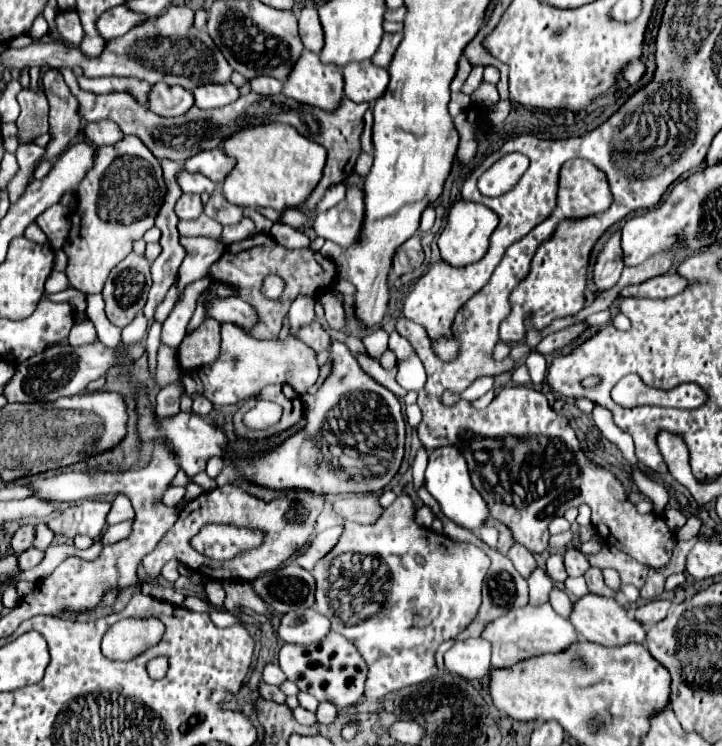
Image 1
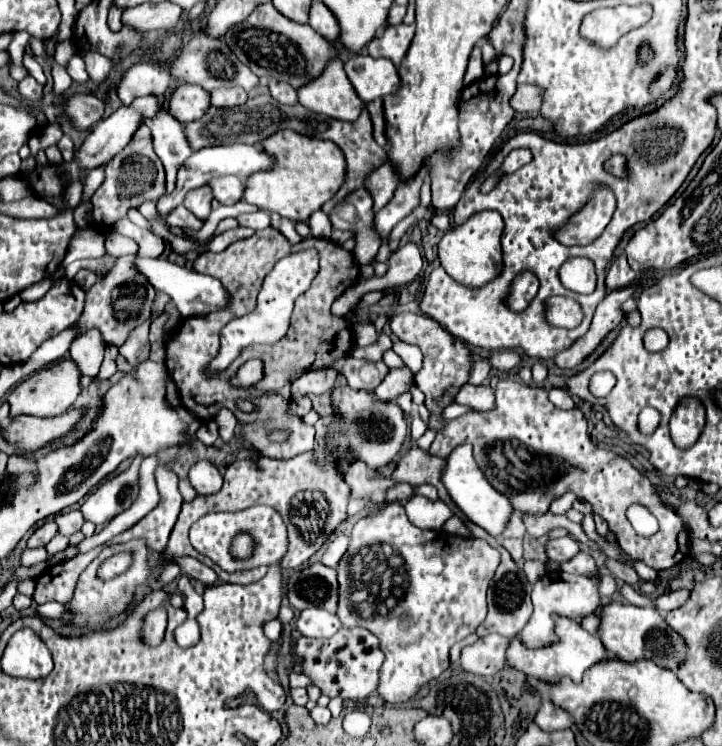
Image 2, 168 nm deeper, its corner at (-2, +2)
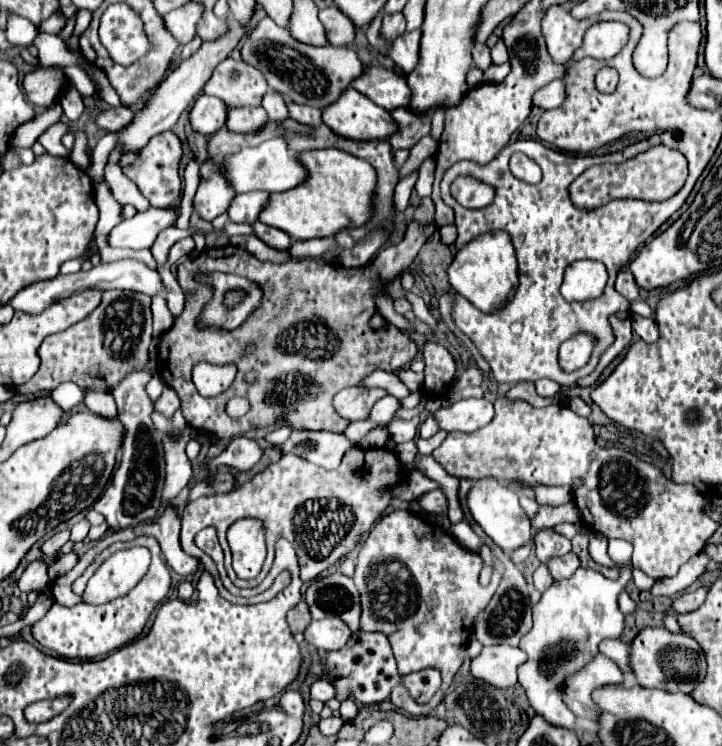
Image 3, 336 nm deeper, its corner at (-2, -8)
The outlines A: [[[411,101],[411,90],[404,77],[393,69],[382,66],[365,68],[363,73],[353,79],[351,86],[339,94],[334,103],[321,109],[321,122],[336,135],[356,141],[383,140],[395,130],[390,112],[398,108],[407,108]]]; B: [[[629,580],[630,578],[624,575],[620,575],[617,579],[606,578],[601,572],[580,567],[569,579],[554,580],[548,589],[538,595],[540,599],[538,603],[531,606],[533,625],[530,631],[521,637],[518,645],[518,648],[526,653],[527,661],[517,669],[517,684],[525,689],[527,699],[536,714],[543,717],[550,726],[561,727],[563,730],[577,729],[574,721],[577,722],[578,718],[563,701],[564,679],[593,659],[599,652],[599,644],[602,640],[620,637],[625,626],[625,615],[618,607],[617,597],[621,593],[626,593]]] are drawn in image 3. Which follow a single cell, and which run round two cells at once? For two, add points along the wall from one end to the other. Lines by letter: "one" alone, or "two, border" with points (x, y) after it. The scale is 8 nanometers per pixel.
A: two, border (350, 86), (361, 92), (371, 102), (389, 112)
B: one

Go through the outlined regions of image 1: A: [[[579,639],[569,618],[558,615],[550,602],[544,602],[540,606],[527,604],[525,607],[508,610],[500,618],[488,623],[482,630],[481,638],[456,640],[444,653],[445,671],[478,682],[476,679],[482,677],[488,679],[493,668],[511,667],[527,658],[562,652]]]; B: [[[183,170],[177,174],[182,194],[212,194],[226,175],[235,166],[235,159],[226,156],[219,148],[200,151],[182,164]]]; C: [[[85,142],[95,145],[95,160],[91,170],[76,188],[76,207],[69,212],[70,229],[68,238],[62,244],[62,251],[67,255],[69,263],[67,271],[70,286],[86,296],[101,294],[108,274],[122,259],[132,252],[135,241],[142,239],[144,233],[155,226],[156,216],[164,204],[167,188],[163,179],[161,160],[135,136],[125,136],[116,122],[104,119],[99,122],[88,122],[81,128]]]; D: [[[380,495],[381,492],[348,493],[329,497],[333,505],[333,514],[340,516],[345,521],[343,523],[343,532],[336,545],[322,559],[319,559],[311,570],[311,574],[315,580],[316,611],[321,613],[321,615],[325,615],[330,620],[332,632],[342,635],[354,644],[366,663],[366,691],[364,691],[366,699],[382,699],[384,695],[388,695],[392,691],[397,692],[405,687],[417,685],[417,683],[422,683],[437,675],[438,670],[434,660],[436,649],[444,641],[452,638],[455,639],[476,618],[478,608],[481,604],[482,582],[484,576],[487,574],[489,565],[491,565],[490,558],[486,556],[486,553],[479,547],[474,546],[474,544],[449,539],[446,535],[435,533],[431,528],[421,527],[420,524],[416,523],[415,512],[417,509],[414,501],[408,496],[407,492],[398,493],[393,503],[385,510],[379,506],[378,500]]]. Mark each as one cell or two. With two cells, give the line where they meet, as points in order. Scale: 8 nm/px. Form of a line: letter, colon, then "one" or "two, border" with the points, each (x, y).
A: two, border (481, 638), (485, 638), (490, 643), (490, 664), (493, 667)
B: two, border (183, 170), (199, 172), (219, 185)
C: two, border (124, 136), (115, 143), (95, 148)
D: two, border (383, 510), (373, 522), (345, 522)

